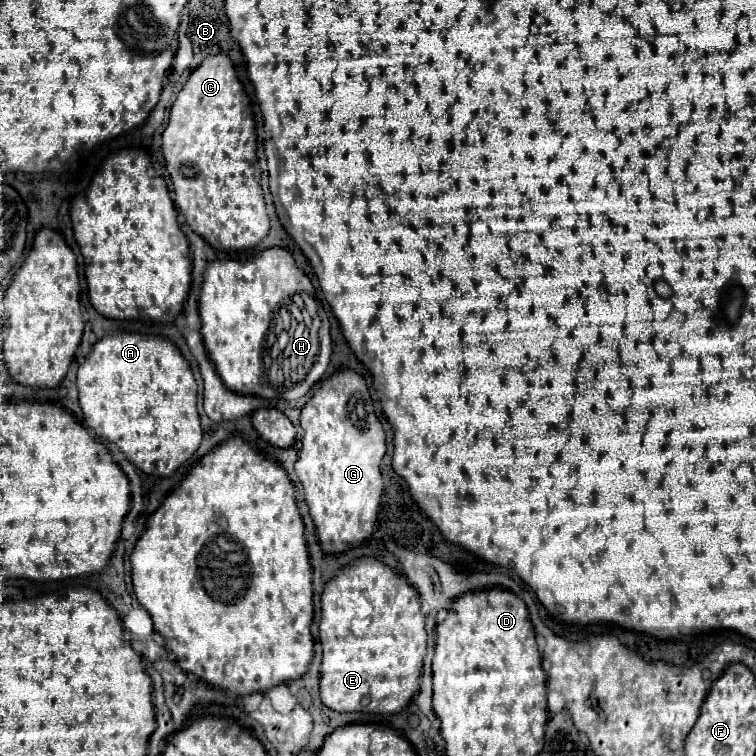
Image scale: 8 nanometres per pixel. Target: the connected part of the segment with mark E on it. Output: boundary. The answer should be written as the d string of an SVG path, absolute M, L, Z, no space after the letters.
M356 557L350 565L336 571L324 585L322 621L320 621L322 665L320 665L320 697L334 711L366 711L396 713L406 707L420 687L422 659L426 653L424 615L420 611L420 595L408 587L408 579L398 575L386 563L374 557Z

